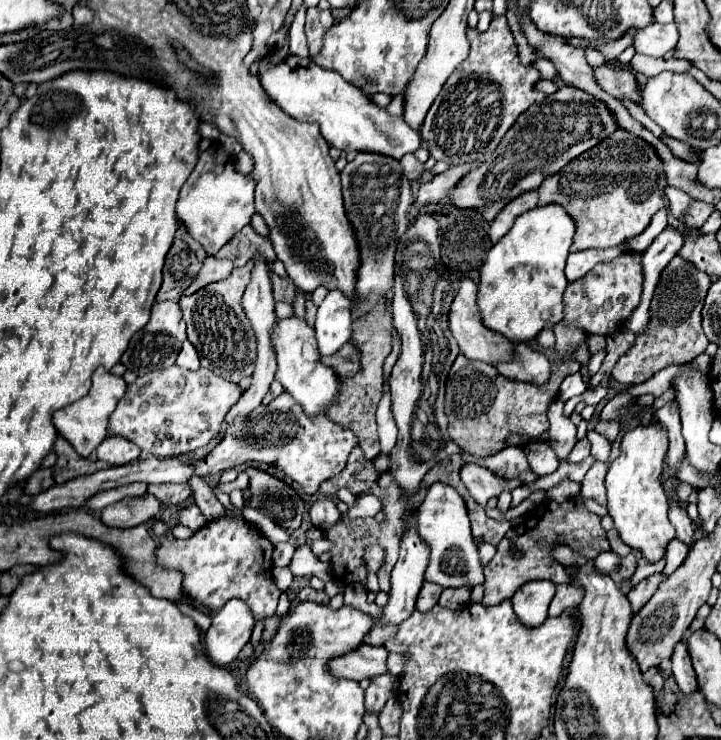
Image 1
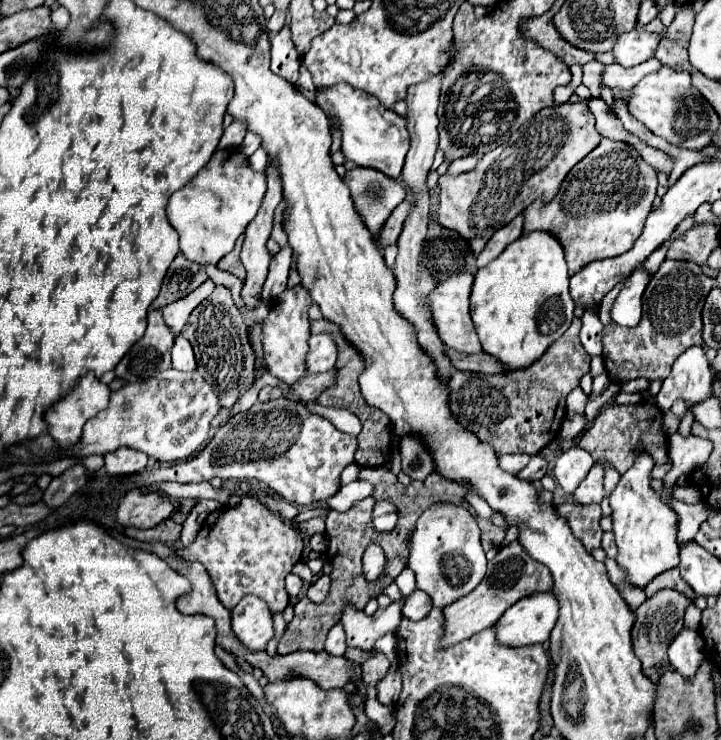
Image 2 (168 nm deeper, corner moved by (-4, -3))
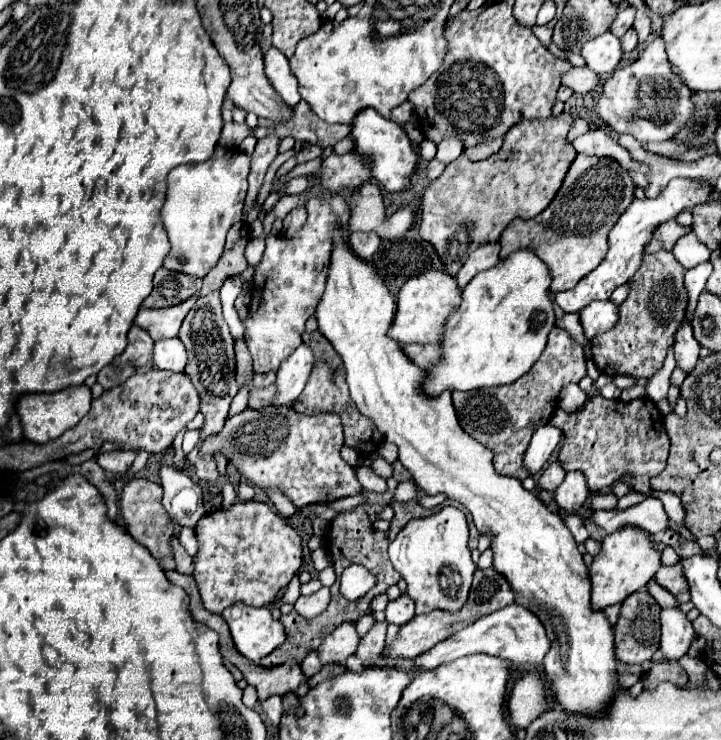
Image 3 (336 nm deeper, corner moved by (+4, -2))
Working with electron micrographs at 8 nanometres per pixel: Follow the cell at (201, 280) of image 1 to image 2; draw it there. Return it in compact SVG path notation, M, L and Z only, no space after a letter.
M208 279L204 285L200 285L198 289L194 289L190 295L186 295L184 299L176 301L176 303L170 303L166 305L162 311L162 317L164 317L164 323L172 329L174 335L178 335L182 331L182 327L186 325L190 313L214 291L214 283Z

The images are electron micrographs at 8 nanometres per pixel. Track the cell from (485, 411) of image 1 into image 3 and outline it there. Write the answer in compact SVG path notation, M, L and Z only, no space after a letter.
M554 326L540 360L532 366L532 372L528 372L528 376L496 388L478 388L472 392L454 390L452 402L462 430L494 452L496 472L524 480L528 472L522 466L522 456L530 444L532 434L536 432L536 428L550 422L558 404L560 390L572 382L580 382L584 376L586 358L582 346L576 344L566 330Z

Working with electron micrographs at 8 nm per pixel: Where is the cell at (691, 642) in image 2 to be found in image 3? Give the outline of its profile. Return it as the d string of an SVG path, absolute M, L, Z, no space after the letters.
M666 608L660 614L662 640L660 650L672 662L678 662L690 648L696 632L680 608Z

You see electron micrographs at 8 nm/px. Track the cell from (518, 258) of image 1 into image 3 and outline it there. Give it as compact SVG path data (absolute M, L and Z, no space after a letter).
M522 248L500 260L496 266L476 274L462 292L462 304L456 314L448 318L446 334L442 342L444 360L428 370L424 392L430 396L440 394L442 390L472 390L472 388L492 388L518 380L524 376L540 358L546 348L546 340L550 330L556 326L554 300L550 296L552 274L550 268L532 252L530 248Z

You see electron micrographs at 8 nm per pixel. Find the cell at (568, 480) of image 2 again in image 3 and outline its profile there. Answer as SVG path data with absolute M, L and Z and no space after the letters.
M556 460L556 462L552 462L544 472L542 472L542 476L538 478L538 486L540 488L544 488L544 490L548 490L548 492L554 492L560 484L562 484L562 480L564 480L564 476L566 476L566 470L564 468L560 468L562 464Z

